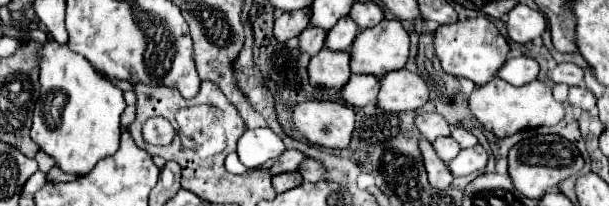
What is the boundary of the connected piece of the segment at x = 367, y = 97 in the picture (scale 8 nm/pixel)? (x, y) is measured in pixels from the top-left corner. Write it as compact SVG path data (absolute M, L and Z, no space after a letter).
M351 75L351 79L341 87L339 95L341 95L343 103L361 109L361 107L377 101L377 89L379 89L377 77Z

